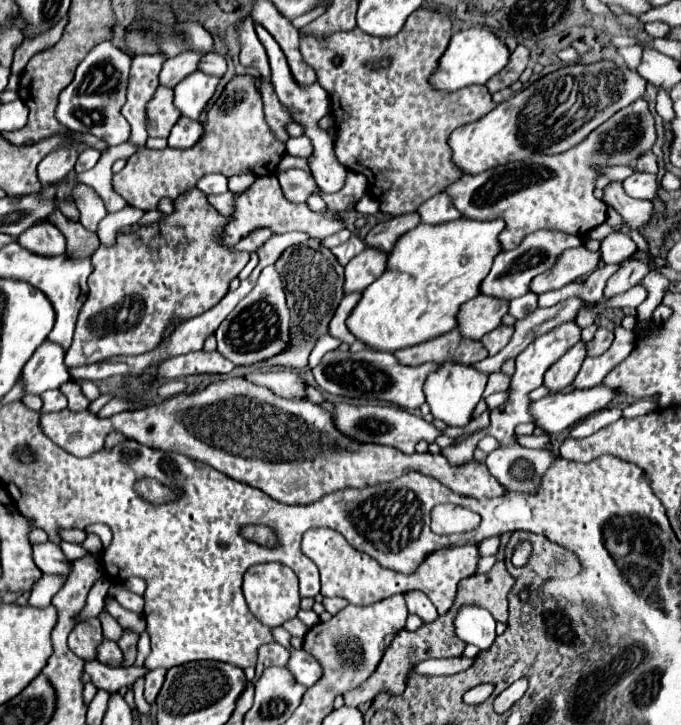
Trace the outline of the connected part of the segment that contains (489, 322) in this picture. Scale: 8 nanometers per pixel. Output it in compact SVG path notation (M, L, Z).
M481 294L471 298L455 316L457 330L469 340L481 340L483 334L495 330L501 324L501 318L507 314L507 304L509 302L505 300Z

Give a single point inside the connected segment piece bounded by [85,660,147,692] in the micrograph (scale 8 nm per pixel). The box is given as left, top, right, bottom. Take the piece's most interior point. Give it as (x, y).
(111, 679)

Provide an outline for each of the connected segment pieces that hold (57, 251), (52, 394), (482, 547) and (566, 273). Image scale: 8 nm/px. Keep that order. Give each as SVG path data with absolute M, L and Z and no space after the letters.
M51 222L33 224L17 238L17 242L39 256L61 256L65 252L65 238Z
M59 389L49 390L41 396L43 398L43 412L59 412L67 408L67 398Z
M494 536L484 540L478 546L480 557L495 555L500 545L500 537Z
M585 246L563 252L557 262L543 274L531 280L529 290L533 294L543 294L549 290L557 290L569 282L575 282L587 274L591 274L601 262L599 252L589 252Z

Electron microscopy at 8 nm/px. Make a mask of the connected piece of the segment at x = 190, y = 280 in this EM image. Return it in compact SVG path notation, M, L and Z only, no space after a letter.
M191 188L175 198L173 212L163 214L157 222L139 226L131 232L121 232L113 246L99 246L91 256L93 272L87 280L89 296L79 312L73 344L67 352L73 352L69 366L83 366L105 360L109 356L127 354L137 356L151 352L159 346L161 334L171 318L193 318L215 306L229 290L229 282L249 262L249 252L233 250L223 244L223 228L229 224L229 216L219 214L207 200L207 194L199 188Z

